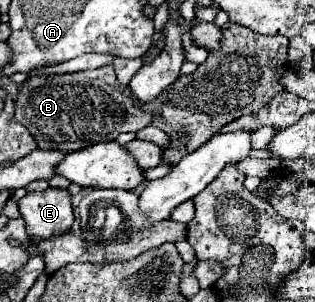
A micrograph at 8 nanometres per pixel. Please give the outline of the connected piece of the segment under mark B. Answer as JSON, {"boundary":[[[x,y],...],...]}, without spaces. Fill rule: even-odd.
{"boundary":[[[230,25],[224,31],[222,49],[210,51],[208,59],[198,65],[198,69],[192,75],[180,75],[180,79],[160,97],[156,97],[152,103],[140,103],[134,97],[130,97],[130,89],[120,87],[114,75],[112,67],[100,67],[92,71],[80,71],[80,73],[66,73],[66,75],[50,75],[50,77],[34,77],[22,85],[22,91],[16,99],[16,121],[28,127],[28,131],[38,141],[40,149],[58,149],[58,151],[76,151],[84,149],[102,141],[114,141],[124,131],[138,131],[148,125],[154,125],[162,131],[166,131],[172,139],[172,149],[166,153],[166,161],[176,165],[178,157],[184,153],[178,151],[176,137],[180,127],[188,125],[190,139],[186,153],[198,149],[204,141],[208,141],[212,135],[216,135],[226,123],[230,123],[236,117],[256,113],[262,109],[274,95],[282,93],[282,85],[278,81],[278,71],[274,65],[286,65],[286,53],[288,53],[288,39],[282,35],[258,35],[242,25]]]}

